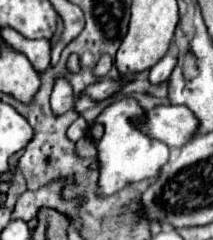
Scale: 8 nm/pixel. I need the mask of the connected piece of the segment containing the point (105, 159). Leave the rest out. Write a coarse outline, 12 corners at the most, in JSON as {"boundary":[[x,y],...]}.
{"boundary":[[134,98],[98,116],[100,194],[158,176],[168,146],[144,136]]}

